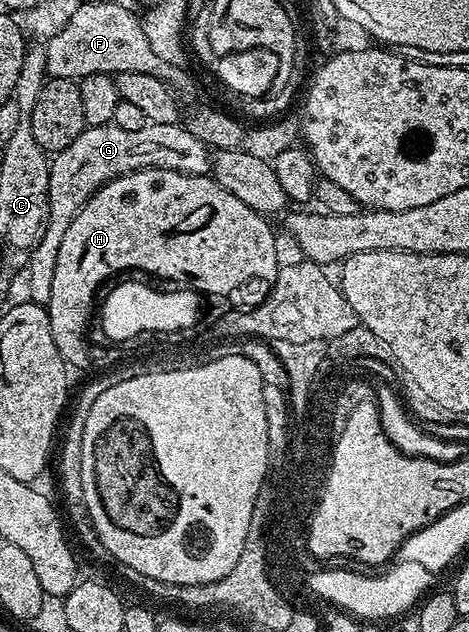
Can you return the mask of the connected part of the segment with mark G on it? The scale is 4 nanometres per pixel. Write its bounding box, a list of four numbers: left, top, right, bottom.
[25,123,212,305]

